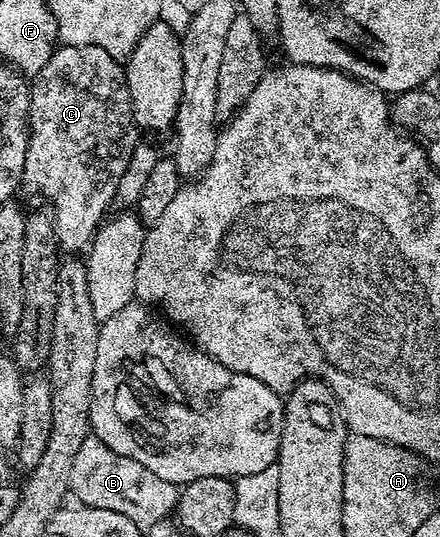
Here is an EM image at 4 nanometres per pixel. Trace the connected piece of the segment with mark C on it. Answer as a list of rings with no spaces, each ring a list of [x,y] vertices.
[[[61,45],[30,83],[28,135],[19,193],[40,194],[50,206],[56,203],[52,194],[100,194],[100,213],[105,217],[140,137],[123,65],[98,46]]]

